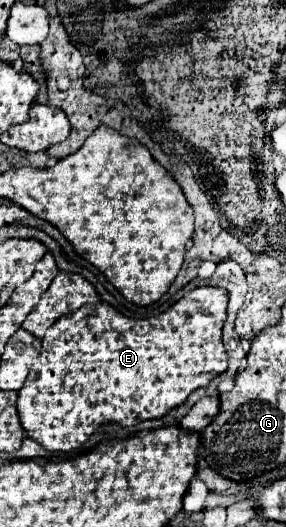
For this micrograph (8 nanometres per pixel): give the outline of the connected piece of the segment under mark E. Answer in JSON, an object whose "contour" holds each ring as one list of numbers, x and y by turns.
{"contour":[[201,286,153,318,127,318,117,314,111,304,97,302,55,320,43,336,41,352,17,398,19,420,27,436,49,452,75,450,105,422,133,426,139,420,161,418,171,408,183,404,193,390,207,386,215,376,227,370,227,352,221,342,227,302,229,294,225,288]]}

